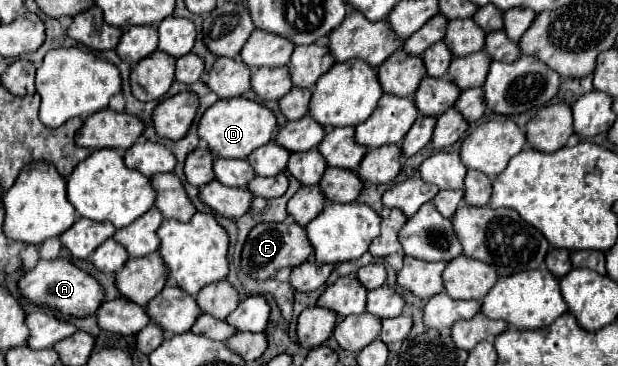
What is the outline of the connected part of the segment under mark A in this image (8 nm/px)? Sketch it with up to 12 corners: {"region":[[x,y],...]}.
{"region":[[65,259],[21,277],[23,297],[71,317],[95,315],[101,283]]}

